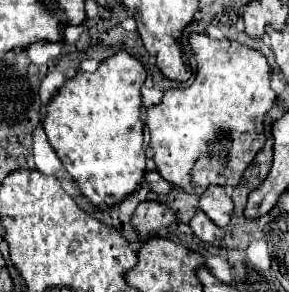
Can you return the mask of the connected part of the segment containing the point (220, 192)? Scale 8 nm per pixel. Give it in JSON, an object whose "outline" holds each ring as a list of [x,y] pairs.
{"outline":[[[209,185],[205,189],[205,193],[201,195],[199,201],[201,211],[213,219],[213,223],[217,227],[225,227],[231,219],[231,211],[233,211],[233,201],[227,195],[225,187],[217,187],[217,185]]]}

